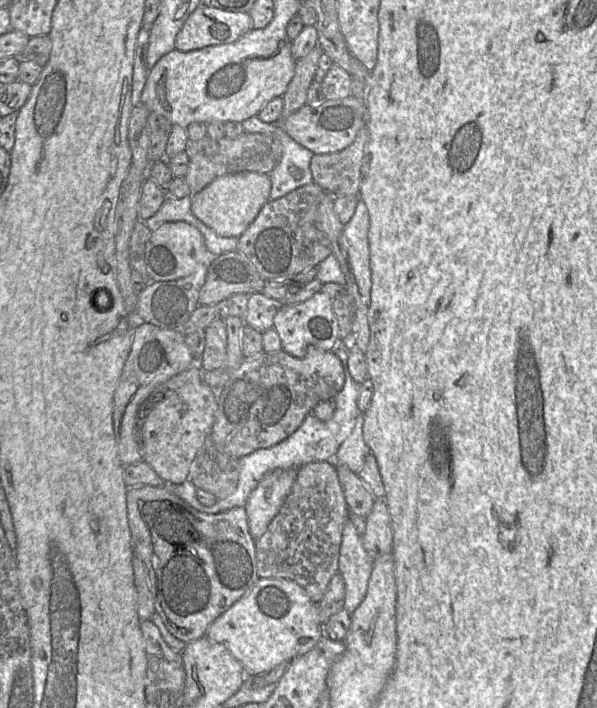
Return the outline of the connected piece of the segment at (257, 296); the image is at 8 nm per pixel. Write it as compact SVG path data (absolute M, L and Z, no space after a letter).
M261 292L253 293L248 297L244 323L263 333L273 328L274 316L282 306L281 301L269 298Z

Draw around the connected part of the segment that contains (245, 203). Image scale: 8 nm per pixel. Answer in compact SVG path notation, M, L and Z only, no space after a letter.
M241 172L217 177L213 182L196 194L192 194L191 209L196 218L222 237L239 238L253 222L261 208L269 201L271 180L268 174Z

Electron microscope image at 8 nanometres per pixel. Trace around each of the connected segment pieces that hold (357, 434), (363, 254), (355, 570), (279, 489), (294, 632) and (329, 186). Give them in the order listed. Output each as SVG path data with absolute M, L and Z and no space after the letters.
M364 414L356 418L352 433L340 445L332 462L336 465L344 465L352 472L358 473L363 467L367 454L370 453L363 437Z
M358 200L355 212L348 223L343 225L343 235L348 253L348 264L354 276L362 301L369 306L371 293L370 251L368 242L369 214L365 203Z
M348 519L342 532L338 572L345 583L344 609L349 614L356 610L366 595L373 561Z
M277 469L266 474L251 492L246 506L249 532L258 540L267 530L296 481L297 469Z
M259 578L244 596L213 621L206 636L213 642L225 645L242 665L245 675L254 677L309 652L324 633L324 626L319 621L318 603L314 603L301 586L288 579Z
M364 124L355 140L345 149L314 154L310 161L313 182L333 197L359 197L361 166L368 138L368 129Z

